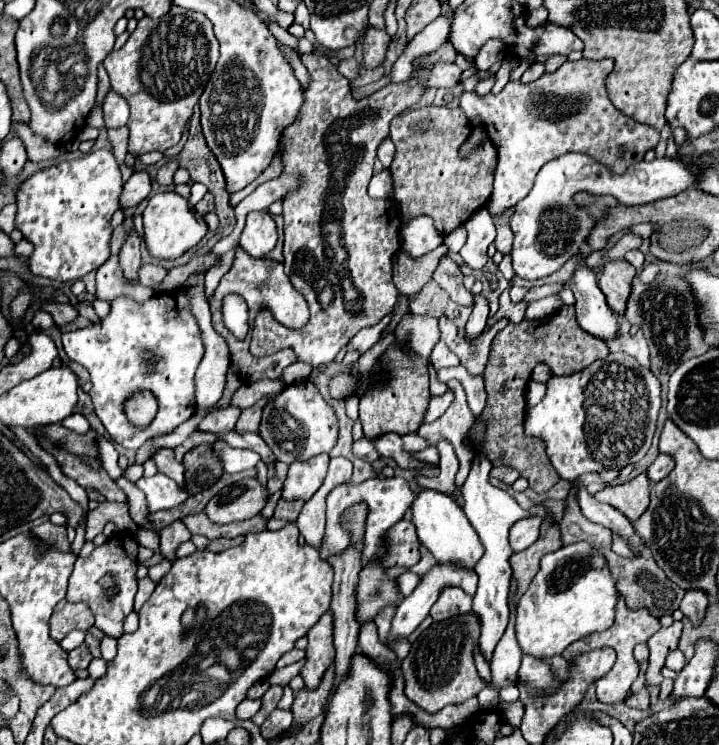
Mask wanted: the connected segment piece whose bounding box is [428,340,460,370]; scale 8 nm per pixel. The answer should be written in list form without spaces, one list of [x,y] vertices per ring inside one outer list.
[[[440,340],[436,346],[434,346],[434,350],[432,350],[432,354],[430,354],[430,364],[438,370],[438,368],[446,368],[446,366],[458,366],[460,364],[460,360],[458,360],[458,356]]]

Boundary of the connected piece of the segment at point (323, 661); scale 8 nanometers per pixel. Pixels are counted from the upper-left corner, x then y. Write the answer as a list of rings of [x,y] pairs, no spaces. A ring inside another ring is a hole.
[[[326,612],[306,634],[306,664],[300,670],[306,690],[316,690],[324,678],[324,672],[334,660],[332,644],[332,614]]]

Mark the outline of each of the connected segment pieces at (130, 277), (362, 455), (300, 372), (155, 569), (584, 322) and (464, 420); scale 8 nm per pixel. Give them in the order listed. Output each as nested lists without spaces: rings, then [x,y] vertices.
[[[126,218],[122,224],[130,228],[130,234],[128,234],[126,244],[120,250],[120,266],[122,266],[124,278],[128,282],[136,284],[138,282],[138,268],[140,268],[140,244],[142,244],[142,238],[138,238],[134,234],[134,230],[132,230],[132,218]]]
[[[366,438],[354,442],[352,452],[354,452],[356,458],[360,458],[360,460],[364,460],[364,462],[374,462],[374,460],[380,458],[380,454],[376,452],[376,448],[372,448],[372,442],[368,442]]]
[[[296,362],[296,364],[292,364],[290,368],[286,368],[284,378],[286,378],[288,384],[292,384],[292,382],[300,382],[302,378],[310,378],[310,374],[312,374],[312,366],[310,366],[310,364]]]
[[[162,560],[162,562],[158,562],[158,564],[154,564],[154,566],[148,568],[148,576],[154,582],[160,582],[160,576],[164,576],[168,570],[170,570],[170,562],[168,560]]]
[[[580,262],[580,266],[574,270],[568,288],[576,296],[574,306],[582,330],[606,342],[614,340],[618,336],[618,318],[608,308],[606,298],[596,284],[596,276],[590,268],[586,268],[584,262]]]
[[[450,380],[448,388],[454,392],[454,402],[444,412],[442,418],[438,418],[432,424],[424,424],[418,430],[418,434],[432,446],[440,438],[448,440],[454,446],[454,452],[456,452],[456,458],[460,464],[458,472],[456,472],[456,486],[462,486],[468,472],[470,472],[470,462],[472,462],[472,448],[468,446],[466,434],[468,434],[468,428],[474,420],[474,414],[470,412],[468,404],[466,404],[466,394],[464,394],[460,382]]]

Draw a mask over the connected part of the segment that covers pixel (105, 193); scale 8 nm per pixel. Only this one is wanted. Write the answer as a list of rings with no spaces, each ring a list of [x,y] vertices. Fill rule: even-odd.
[[[94,150],[84,158],[62,160],[54,166],[42,168],[24,180],[16,190],[16,230],[22,232],[24,240],[34,246],[34,252],[28,256],[28,270],[32,276],[68,282],[80,280],[92,270],[98,270],[110,258],[110,238],[112,238],[112,214],[120,208],[120,192],[122,192],[122,176],[116,164],[116,158],[110,150]]]

